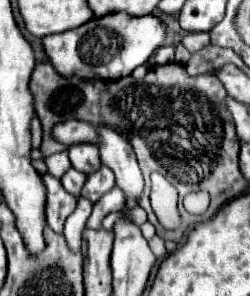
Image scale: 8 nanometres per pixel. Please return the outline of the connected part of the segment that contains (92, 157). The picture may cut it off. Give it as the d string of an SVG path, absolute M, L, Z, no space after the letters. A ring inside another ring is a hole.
M91 143L71 145L67 149L67 153L69 153L69 159L71 159L71 165L85 175L91 175L91 171L97 171L103 165L101 159L99 159L99 147L91 145Z

